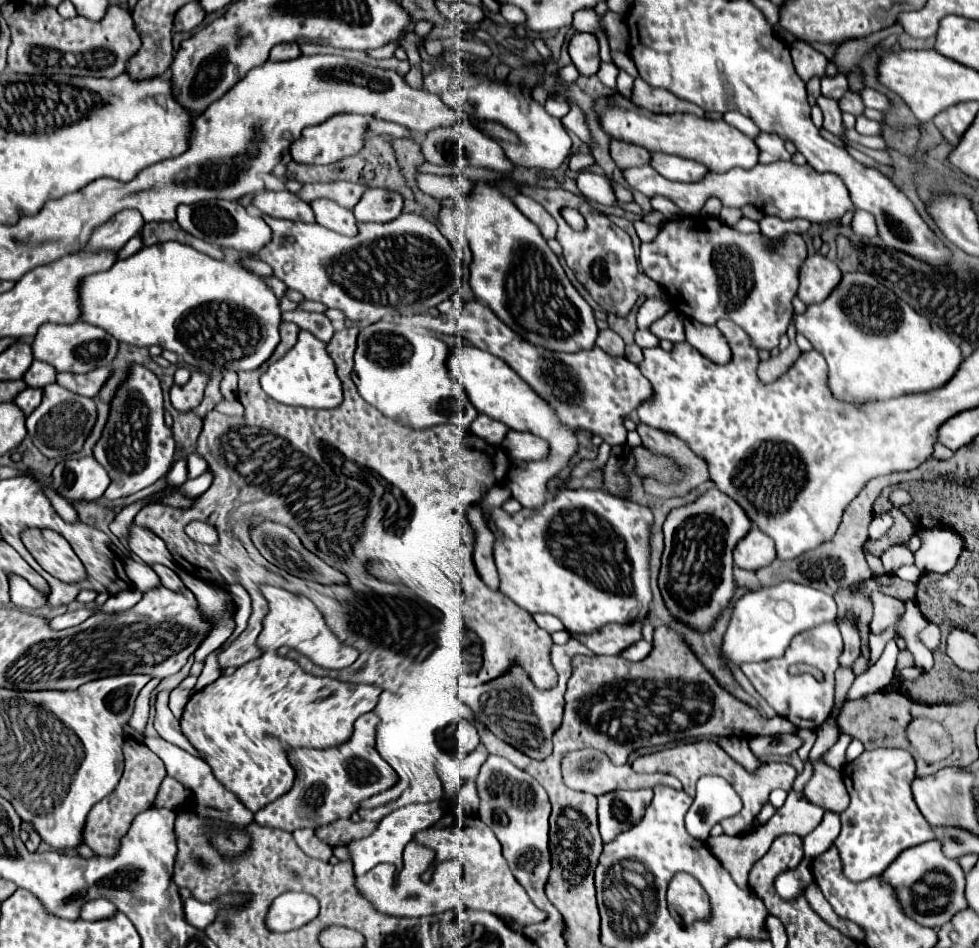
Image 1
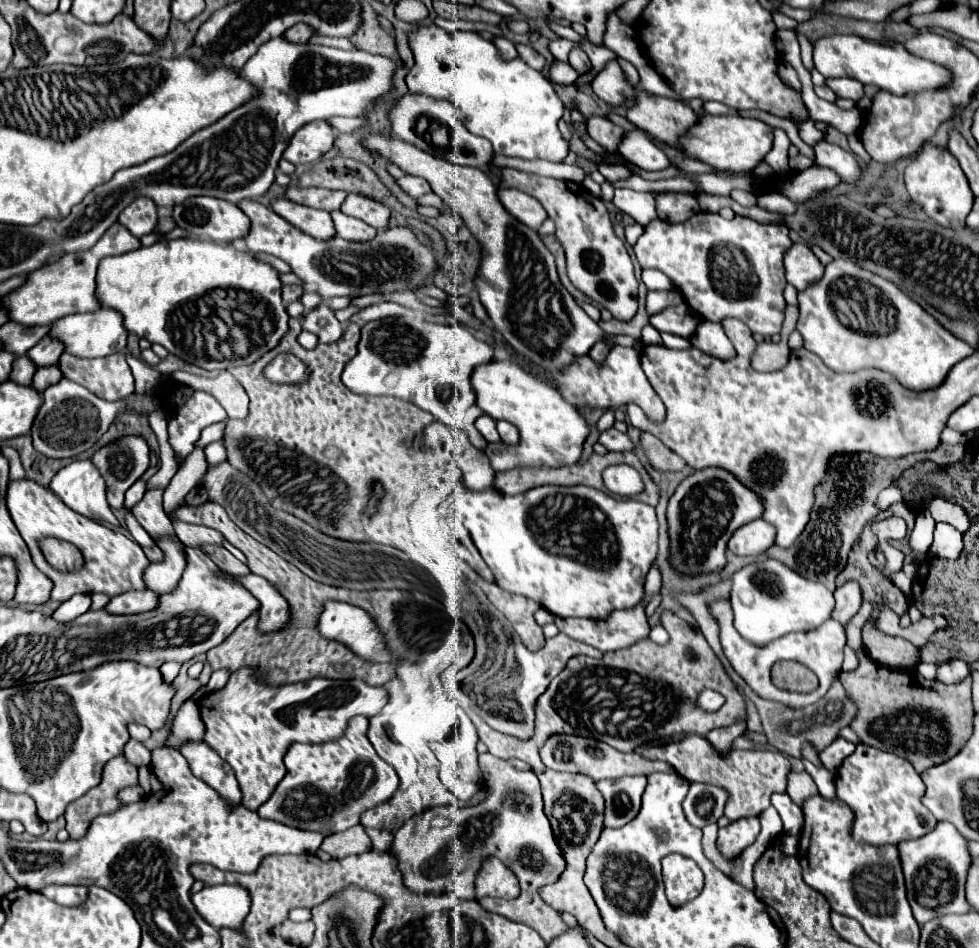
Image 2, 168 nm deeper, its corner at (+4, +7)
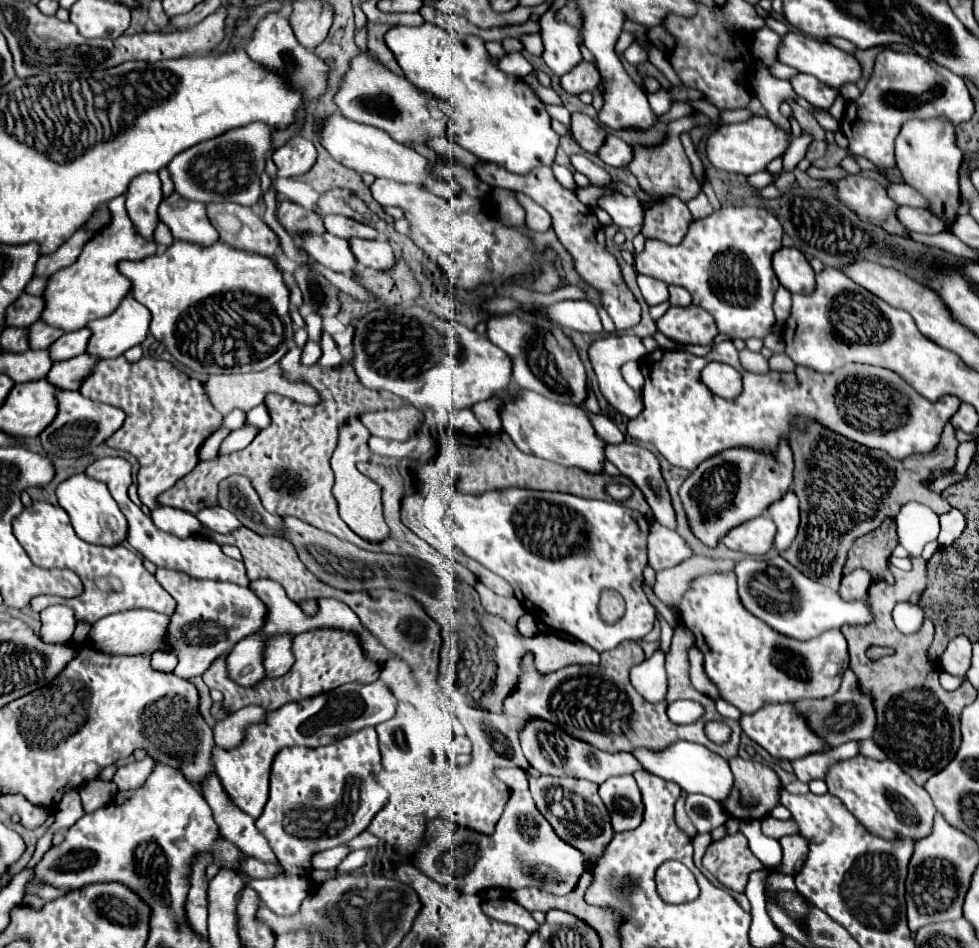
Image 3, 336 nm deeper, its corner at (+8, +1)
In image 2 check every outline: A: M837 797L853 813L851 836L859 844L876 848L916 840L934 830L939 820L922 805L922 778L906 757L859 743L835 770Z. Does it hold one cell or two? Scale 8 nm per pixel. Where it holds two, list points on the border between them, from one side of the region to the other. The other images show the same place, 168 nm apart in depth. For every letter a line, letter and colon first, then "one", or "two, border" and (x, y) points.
A: one

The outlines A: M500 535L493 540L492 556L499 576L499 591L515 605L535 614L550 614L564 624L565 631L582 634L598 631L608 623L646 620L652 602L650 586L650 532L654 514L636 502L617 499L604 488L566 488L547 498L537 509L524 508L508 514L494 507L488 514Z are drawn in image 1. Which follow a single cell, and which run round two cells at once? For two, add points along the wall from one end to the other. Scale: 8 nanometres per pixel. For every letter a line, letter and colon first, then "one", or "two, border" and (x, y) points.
A: one

